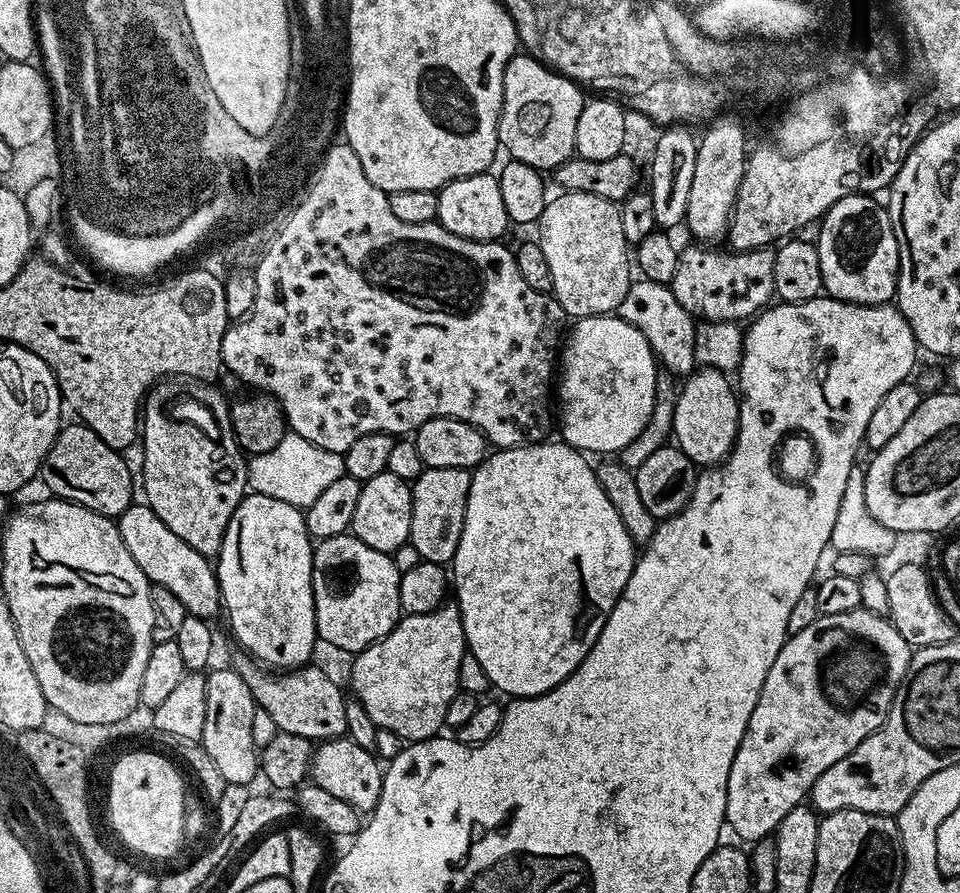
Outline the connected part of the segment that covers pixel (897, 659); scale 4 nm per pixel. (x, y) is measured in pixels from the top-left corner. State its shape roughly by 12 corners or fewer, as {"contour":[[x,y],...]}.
{"contour":[[861,607],[791,633],[726,790],[772,836],[884,725],[914,649]]}

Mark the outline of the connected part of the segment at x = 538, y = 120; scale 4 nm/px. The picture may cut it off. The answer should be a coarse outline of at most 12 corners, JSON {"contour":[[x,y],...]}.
{"contour":[[517,54],[504,71],[500,148],[554,170],[576,156],[586,96]]}

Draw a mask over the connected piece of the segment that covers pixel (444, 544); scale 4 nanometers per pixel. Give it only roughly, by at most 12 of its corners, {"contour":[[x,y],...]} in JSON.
{"contour":[[466,468],[411,481],[410,542],[451,565],[471,481]]}

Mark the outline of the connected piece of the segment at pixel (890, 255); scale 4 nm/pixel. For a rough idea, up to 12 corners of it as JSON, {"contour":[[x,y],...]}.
{"contour":[[849,195],[821,219],[823,291],[889,303],[900,274],[887,207]]}

